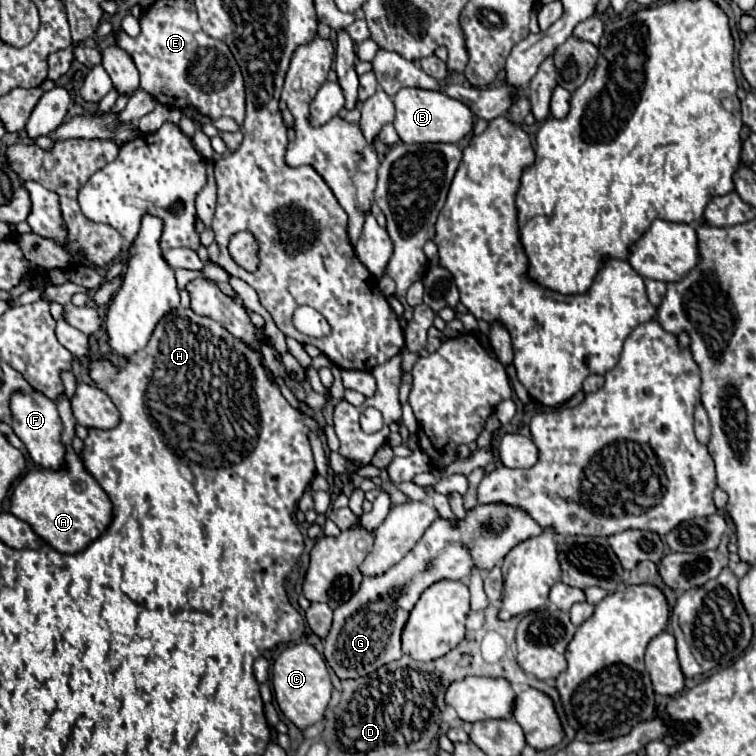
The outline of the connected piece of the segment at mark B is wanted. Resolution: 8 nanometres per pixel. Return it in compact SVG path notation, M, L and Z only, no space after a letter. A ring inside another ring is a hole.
M403 88L393 98L395 102L395 120L393 126L405 144L423 144L423 142L451 142L457 144L473 132L473 112L467 104L449 98L441 90L423 90L423 88Z

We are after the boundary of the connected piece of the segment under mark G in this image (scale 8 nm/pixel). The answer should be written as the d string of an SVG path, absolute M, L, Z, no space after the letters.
M479 504L473 510L467 512L465 518L457 520L445 520L437 518L423 534L423 538L415 544L415 548L395 566L385 570L381 576L367 576L361 582L361 588L357 594L345 602L343 606L335 608L335 620L329 636L325 638L325 660L333 668L333 672L343 678L359 678L363 674L375 672L379 666L399 660L403 656L401 652L401 632L407 624L409 612L417 604L421 592L429 588L437 580L463 580L469 578L473 568L479 568L481 572L489 572L493 566L497 566L505 554L515 548L517 544L525 542L527 538L543 534L543 528L521 508L507 506L507 504Z

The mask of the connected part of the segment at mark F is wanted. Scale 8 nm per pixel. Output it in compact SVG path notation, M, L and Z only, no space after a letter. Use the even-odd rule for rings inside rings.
M15 390L11 396L11 428L19 436L19 440L25 444L29 456L35 464L43 468L61 468L65 462L65 450L59 442L61 438L61 418L57 412L57 406L51 398L47 398L43 392L31 392L25 394L21 390Z

